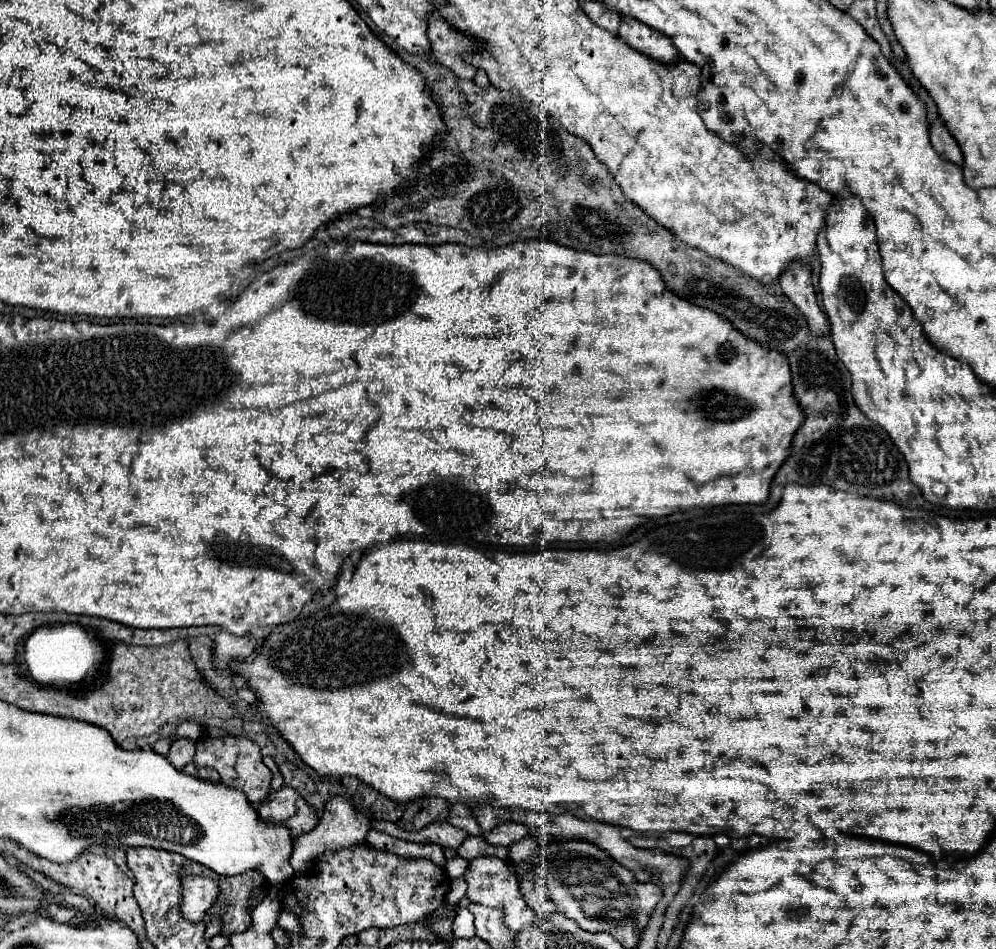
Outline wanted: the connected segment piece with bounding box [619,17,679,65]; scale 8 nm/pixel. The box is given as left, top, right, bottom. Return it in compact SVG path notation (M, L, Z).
M623 17L619 27L619 37L625 39L627 45L637 49L639 53L645 53L651 59L657 59L665 65L671 65L679 61L679 51L671 43L671 39L659 31L653 31L651 27L643 25L641 21L635 21L631 17Z

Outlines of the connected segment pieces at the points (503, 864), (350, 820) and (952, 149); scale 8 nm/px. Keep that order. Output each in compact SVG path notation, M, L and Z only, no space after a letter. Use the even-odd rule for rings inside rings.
M499 857L473 859L469 861L469 867L463 877L467 881L467 899L471 903L479 903L479 905L487 905L503 911L503 923L509 929L513 929L513 933L523 931L527 925L535 925L535 911L531 909L531 905L525 903L517 877L505 859L499 859Z
M333 797L333 799L329 799L329 803L325 807L325 813L323 813L323 817L319 821L319 825L313 831L303 833L303 835L299 835L293 841L293 851L291 851L291 859L289 859L293 871L295 873L309 871L313 867L313 863L321 857L321 853L339 851L343 847L347 849L347 847L355 847L355 845L363 843L369 829L371 829L369 815L357 811L347 797Z
M935 119L931 121L931 145L933 149L947 161L955 163L957 167L963 167L963 155L961 155L961 149L955 141L955 137L949 133L949 129L945 127L945 123L941 119Z

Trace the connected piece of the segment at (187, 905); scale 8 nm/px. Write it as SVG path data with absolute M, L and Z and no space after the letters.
M183 877L183 905L181 913L189 921L201 921L205 911L215 901L219 889L213 879L207 877Z

